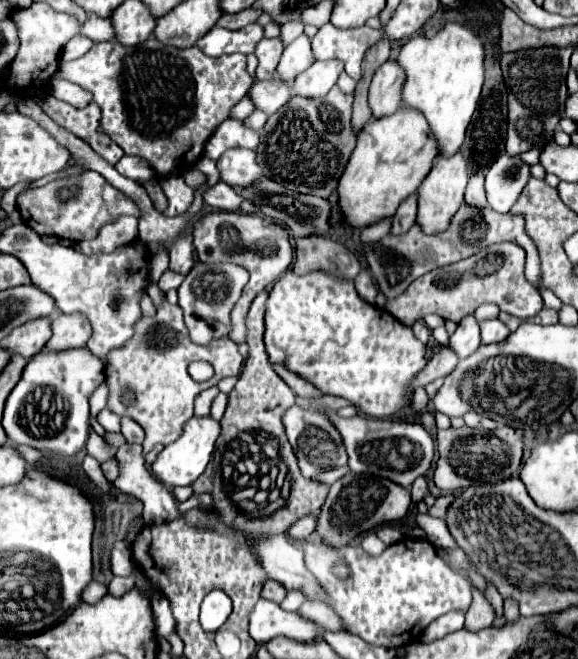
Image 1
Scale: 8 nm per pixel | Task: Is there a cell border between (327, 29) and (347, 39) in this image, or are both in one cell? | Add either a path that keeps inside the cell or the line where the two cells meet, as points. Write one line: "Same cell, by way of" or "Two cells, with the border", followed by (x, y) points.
Same cell, by way of (337, 34)

